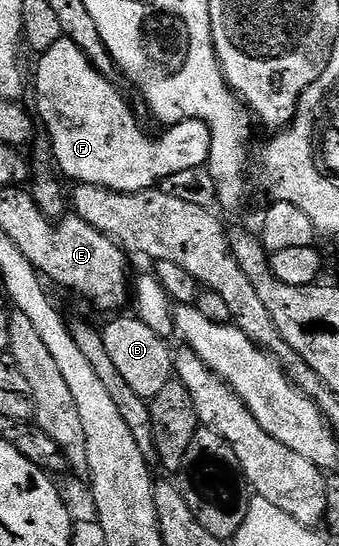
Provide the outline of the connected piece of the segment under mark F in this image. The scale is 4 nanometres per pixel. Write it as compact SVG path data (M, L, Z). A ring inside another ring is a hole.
M63 38L37 60L37 115L40 120L42 115L46 123L44 132L54 147L54 162L67 181L95 184L113 192L145 192L169 176L209 165L212 134L204 122L178 120L159 140L149 136L138 125L129 102L110 81L111 77L99 72L74 40Z

